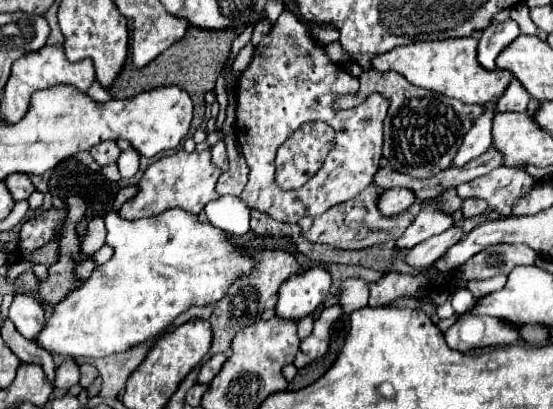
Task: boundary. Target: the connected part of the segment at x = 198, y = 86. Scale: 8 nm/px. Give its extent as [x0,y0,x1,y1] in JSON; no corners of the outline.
[111,27,235,105]

